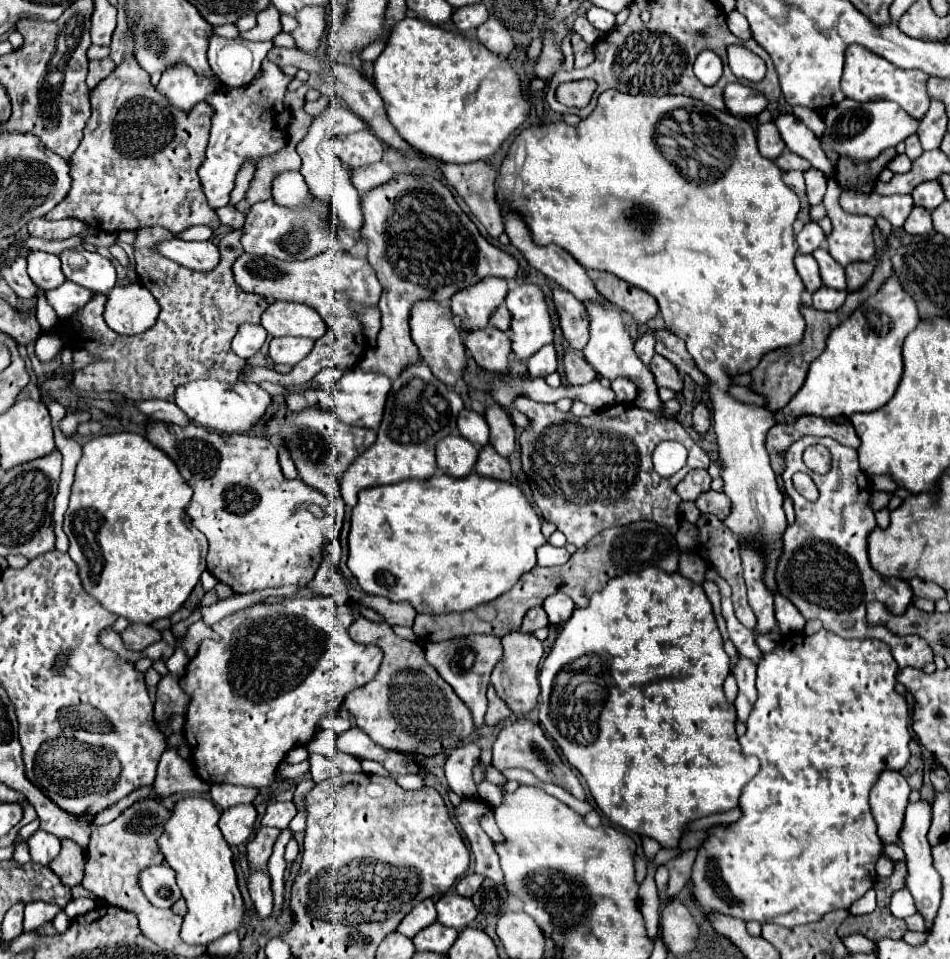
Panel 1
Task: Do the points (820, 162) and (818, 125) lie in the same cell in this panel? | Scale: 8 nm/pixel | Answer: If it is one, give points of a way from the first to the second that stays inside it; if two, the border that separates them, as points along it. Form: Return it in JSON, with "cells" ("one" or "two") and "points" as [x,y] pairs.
{"cells":"two","points":[[791,111],[794,113],[794,116],[802,120],[819,137]]}

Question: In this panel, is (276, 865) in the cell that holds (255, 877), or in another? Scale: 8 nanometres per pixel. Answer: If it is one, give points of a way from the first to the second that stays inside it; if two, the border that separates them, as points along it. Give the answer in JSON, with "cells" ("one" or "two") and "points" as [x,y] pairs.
{"cells":"two","points":[[267,869],[268,876],[270,876],[271,880],[271,889],[273,896],[273,910],[271,915]]}

